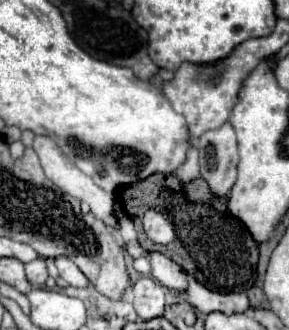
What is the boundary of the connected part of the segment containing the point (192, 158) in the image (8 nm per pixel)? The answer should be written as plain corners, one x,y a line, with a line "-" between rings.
194,146
188,148
186,160
178,166
176,176
178,176
182,182
190,182
190,180
194,180
194,178
200,176
200,168
198,168
198,150
196,150

